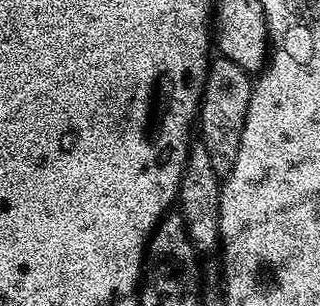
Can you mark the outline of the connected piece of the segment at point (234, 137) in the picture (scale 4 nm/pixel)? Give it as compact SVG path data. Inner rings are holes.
M219 57L207 68L203 98L199 101L197 135L205 145L205 153L209 153L209 165L213 165L221 177L226 177L233 169L233 161L237 161L237 149L245 129L245 113L249 113L252 86L252 76L233 61Z

